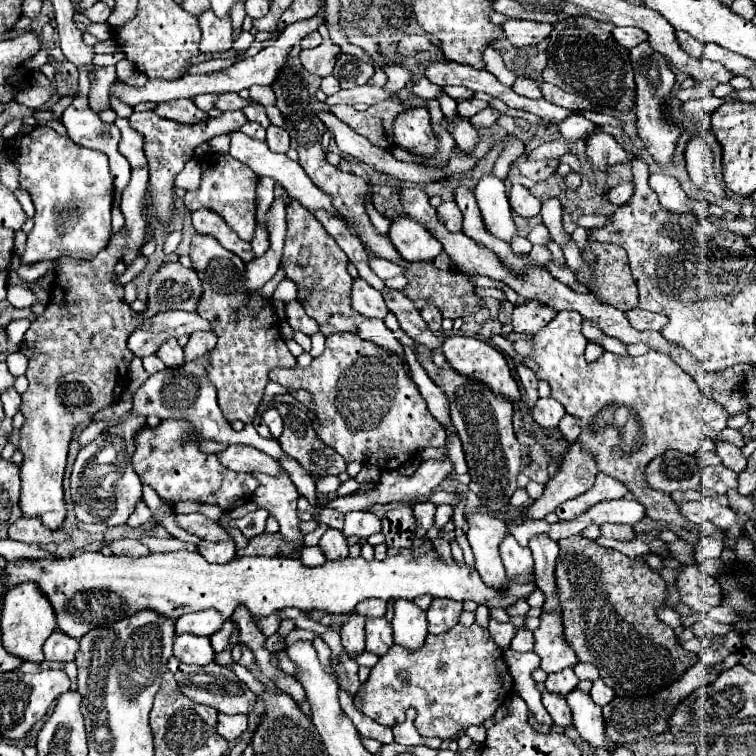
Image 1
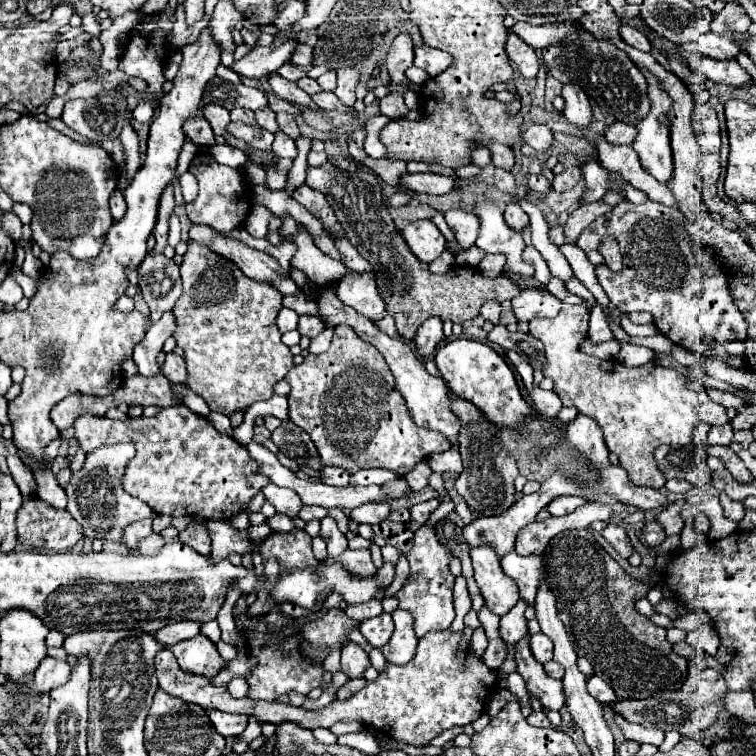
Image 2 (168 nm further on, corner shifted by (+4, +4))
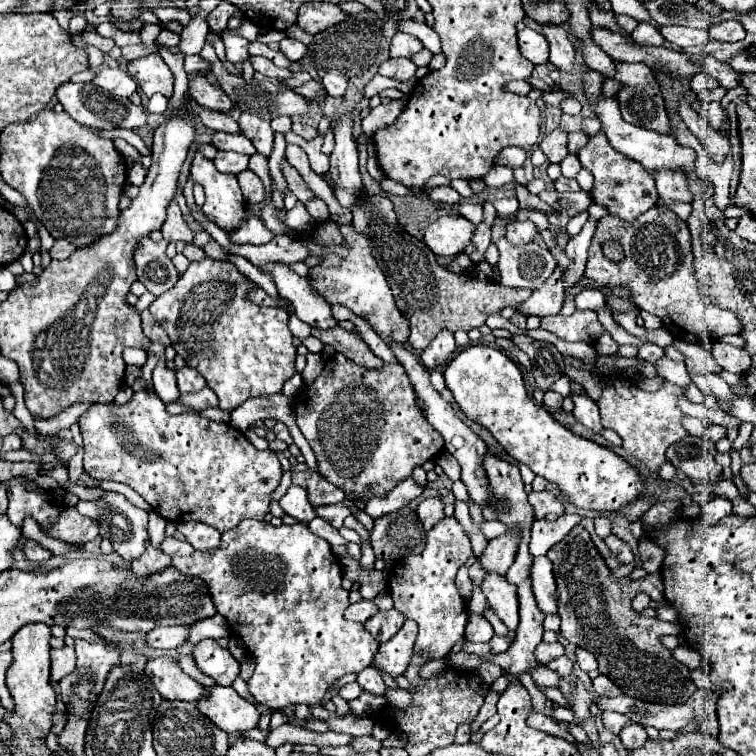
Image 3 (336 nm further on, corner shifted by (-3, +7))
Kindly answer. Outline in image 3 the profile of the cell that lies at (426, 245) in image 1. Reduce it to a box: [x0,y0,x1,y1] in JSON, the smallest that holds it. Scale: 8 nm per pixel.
[423,216,477,258]

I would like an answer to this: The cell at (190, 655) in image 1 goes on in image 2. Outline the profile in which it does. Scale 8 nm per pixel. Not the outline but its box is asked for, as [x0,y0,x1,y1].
[168,635,224,677]

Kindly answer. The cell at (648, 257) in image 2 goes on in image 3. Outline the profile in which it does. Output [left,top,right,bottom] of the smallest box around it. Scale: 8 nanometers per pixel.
[585,206,741,344]

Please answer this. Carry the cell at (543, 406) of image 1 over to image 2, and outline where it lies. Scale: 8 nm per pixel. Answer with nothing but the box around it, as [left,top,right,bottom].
[530,387,562,419]

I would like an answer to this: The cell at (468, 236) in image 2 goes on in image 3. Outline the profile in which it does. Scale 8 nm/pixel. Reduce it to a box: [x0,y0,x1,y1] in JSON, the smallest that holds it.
[465,222,491,264]

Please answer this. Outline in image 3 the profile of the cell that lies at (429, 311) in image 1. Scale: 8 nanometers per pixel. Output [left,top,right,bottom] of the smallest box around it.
[421,330,457,370]

